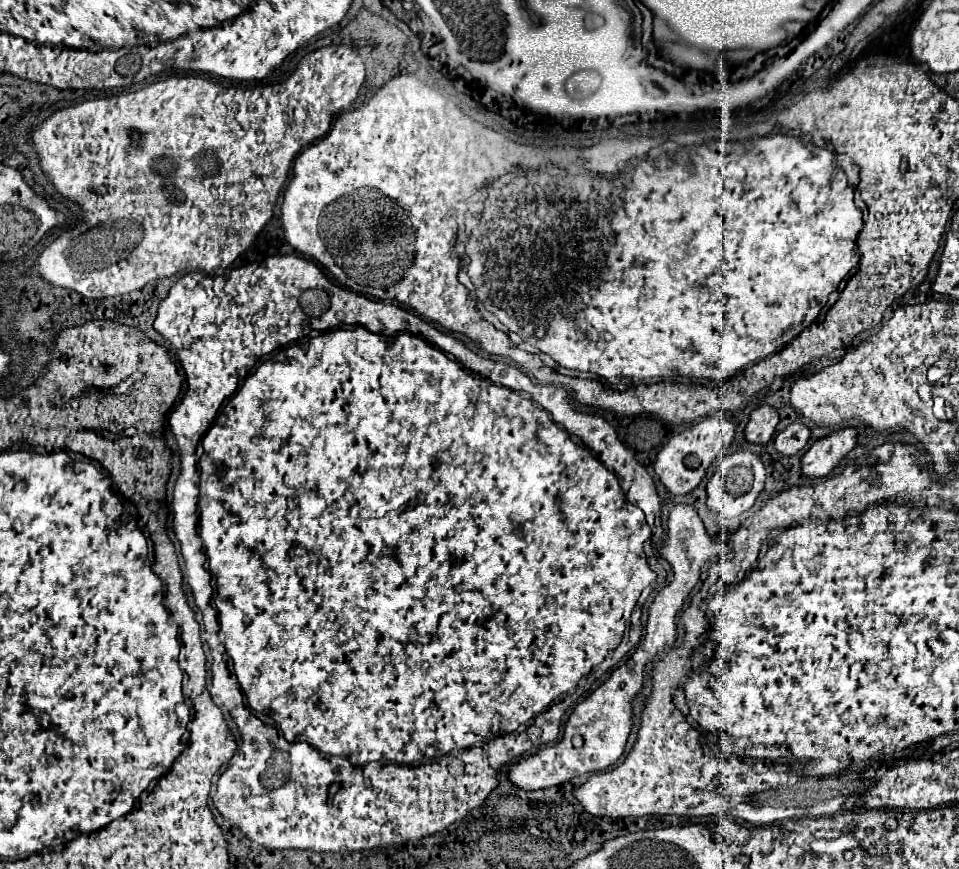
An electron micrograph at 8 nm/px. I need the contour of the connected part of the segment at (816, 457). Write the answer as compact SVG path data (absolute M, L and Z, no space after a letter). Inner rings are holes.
M840 428L814 442L802 458L802 472L816 478L828 476L832 468L856 446L856 436L858 432L854 428Z

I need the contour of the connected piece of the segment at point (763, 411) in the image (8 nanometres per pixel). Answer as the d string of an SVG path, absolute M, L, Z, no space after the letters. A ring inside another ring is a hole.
M768 404L758 406L756 410L752 410L750 420L746 424L746 440L754 444L766 444L772 438L778 422L780 422L780 416L776 408Z

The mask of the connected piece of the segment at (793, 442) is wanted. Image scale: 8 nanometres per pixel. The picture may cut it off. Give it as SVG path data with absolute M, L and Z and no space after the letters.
M794 422L776 436L776 450L784 456L792 456L804 450L808 440L810 440L810 428L806 424Z

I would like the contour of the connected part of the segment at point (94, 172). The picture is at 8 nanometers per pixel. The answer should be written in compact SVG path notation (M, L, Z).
M330 44L330 46L318 48L314 52L308 52L298 62L296 70L284 82L272 84L272 86L256 86L256 88L244 90L244 88L224 88L224 86L218 86L214 82L208 82L208 80L196 78L196 76L182 76L182 78L172 76L172 78L154 82L132 94L86 100L86 102L80 102L70 108L56 110L44 122L40 122L38 126L32 128L32 138L30 138L32 148L40 158L42 172L50 178L56 192L60 192L64 198L76 202L82 208L84 218L80 220L80 224L76 228L58 236L38 256L34 268L30 272L26 272L26 276L38 276L38 278L46 280L50 286L74 290L86 298L110 298L110 296L120 296L120 294L128 294L134 290L142 290L152 280L158 280L164 276L170 278L176 272L180 272L180 268L182 270L200 270L200 272L208 272L212 276L224 274L236 258L252 246L252 242L256 240L260 230L272 218L274 204L278 200L278 194L280 194L284 182L288 180L288 172L290 172L294 158L300 154L302 148L328 134L334 116L340 114L342 110L348 110L350 104L356 100L356 96L364 84L364 76L366 76L364 62L354 46Z

